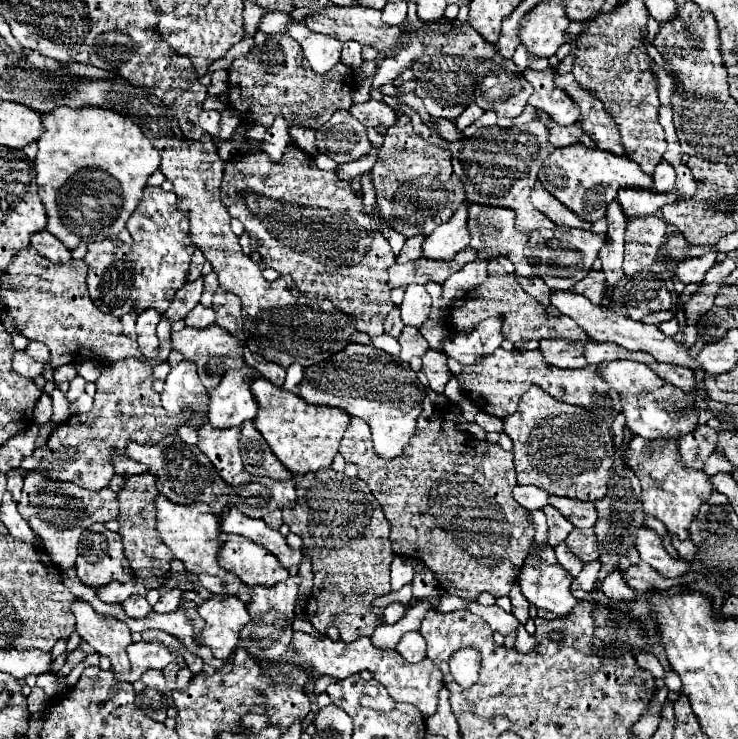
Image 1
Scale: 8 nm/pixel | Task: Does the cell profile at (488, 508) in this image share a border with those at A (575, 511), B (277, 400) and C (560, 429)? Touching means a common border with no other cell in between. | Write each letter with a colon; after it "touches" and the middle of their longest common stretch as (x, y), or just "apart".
A: apart
B: touches (343, 434)
C: touches (514, 467)

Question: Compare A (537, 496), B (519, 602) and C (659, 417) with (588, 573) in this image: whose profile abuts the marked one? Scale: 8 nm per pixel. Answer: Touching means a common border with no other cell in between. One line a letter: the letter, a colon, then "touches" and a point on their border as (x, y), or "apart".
A: apart
B: apart
C: apart

